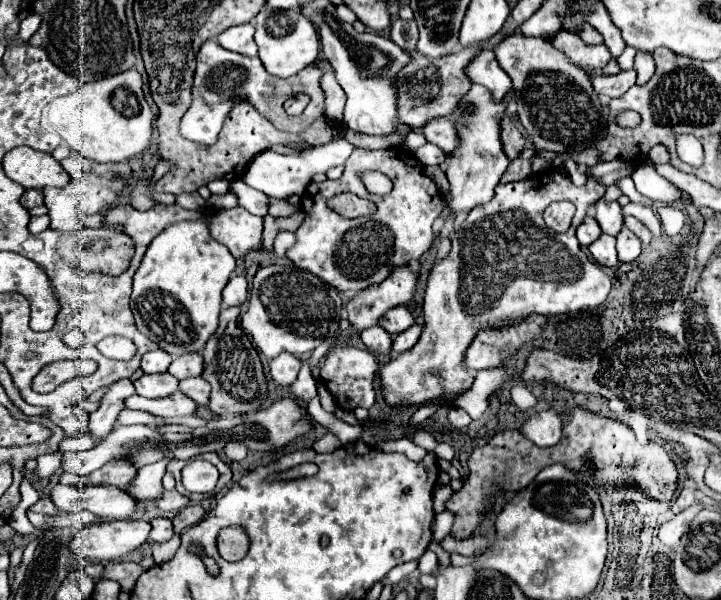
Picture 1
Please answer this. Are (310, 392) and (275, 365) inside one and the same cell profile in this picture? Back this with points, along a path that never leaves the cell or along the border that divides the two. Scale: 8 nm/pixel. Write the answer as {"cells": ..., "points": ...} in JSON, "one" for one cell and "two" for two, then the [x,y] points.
{"cells":"two","points":[[287,389],[296,381],[296,378],[298,377],[301,368],[302,358]]}

